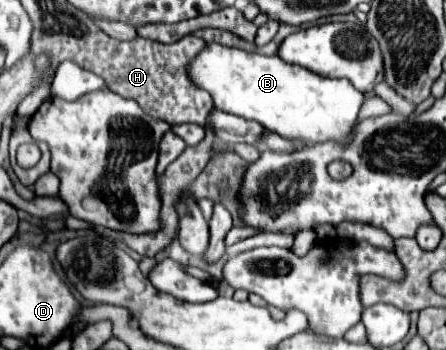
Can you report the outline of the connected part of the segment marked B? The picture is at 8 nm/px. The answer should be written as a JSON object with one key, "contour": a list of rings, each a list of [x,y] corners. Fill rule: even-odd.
{"contour":[[[216,42],[206,44],[206,48],[200,50],[190,60],[190,64],[186,66],[186,72],[192,80],[192,84],[196,84],[196,88],[202,88],[212,96],[214,108],[228,112],[228,114],[242,116],[246,120],[256,120],[264,128],[274,130],[288,140],[304,140],[310,144],[322,144],[326,140],[346,142],[350,130],[356,126],[356,116],[364,102],[362,92],[358,92],[344,78],[324,78],[302,66],[286,64],[278,56],[264,56],[258,52],[228,48],[228,46],[222,46]]]}

